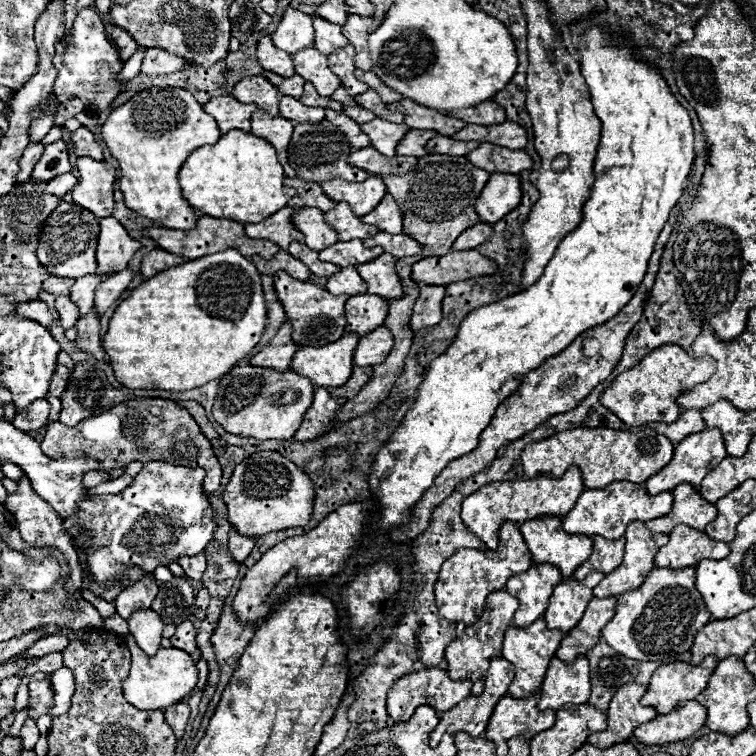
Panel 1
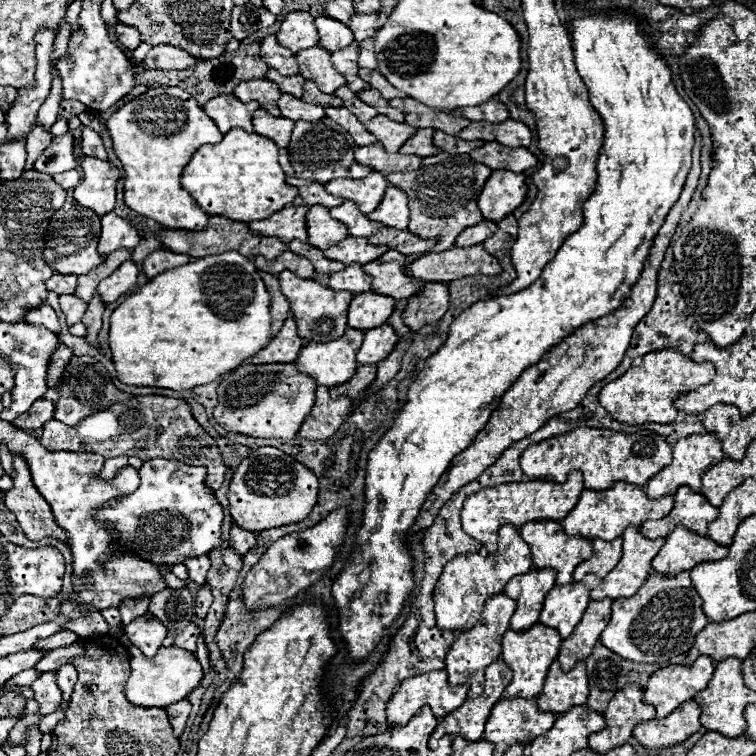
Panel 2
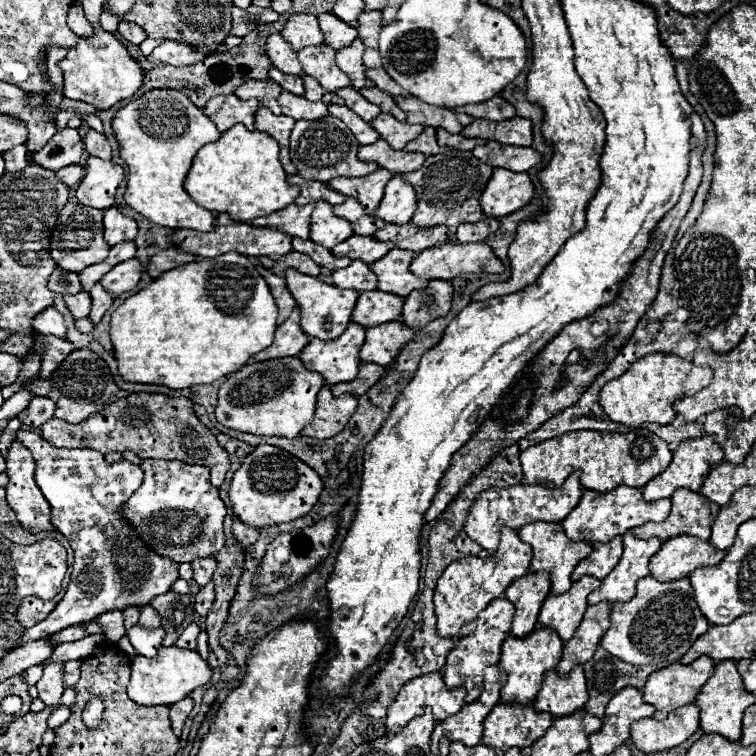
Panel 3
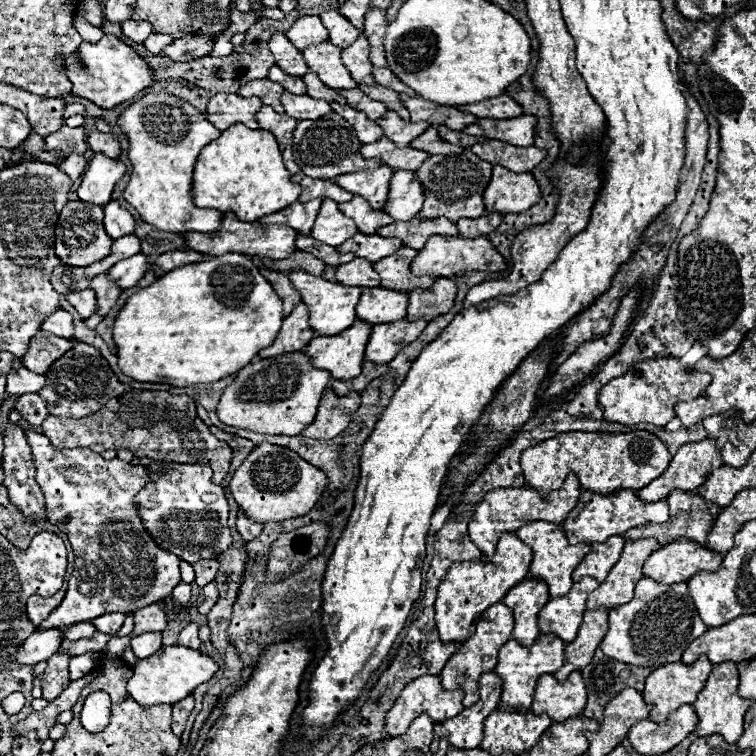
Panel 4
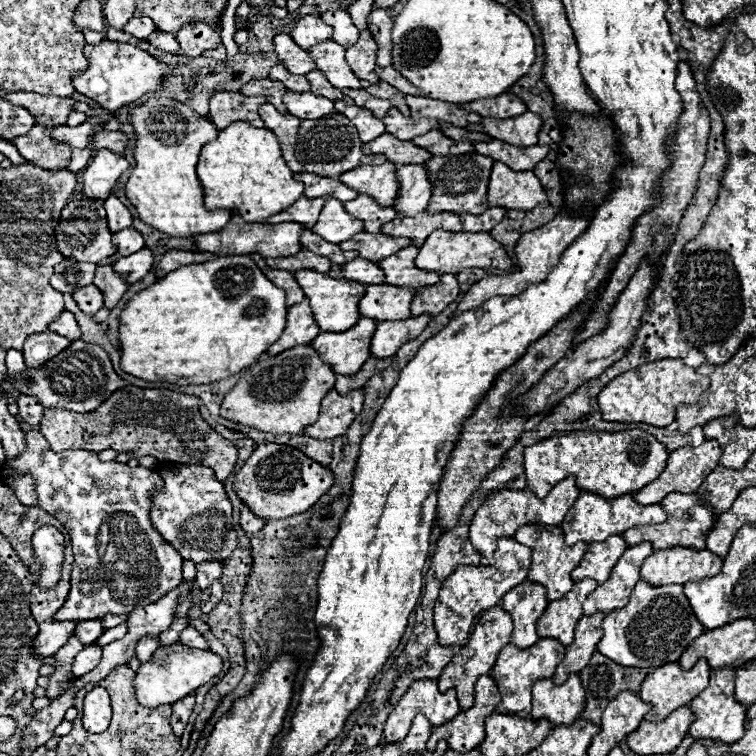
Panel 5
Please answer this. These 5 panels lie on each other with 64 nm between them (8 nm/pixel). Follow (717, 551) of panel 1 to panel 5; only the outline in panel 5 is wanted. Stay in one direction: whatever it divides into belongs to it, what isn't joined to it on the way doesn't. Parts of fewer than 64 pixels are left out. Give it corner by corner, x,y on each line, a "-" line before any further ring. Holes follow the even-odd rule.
674,546
650,554
640,570
642,580
654,586
686,584
690,580
702,580
716,576
722,570
722,558
708,550
694,550

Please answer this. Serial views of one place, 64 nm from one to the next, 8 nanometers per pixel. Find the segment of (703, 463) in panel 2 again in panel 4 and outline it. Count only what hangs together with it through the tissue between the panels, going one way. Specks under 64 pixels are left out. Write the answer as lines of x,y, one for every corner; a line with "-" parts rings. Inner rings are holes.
706,438
702,442
690,442
690,444
684,444
678,448
678,452
672,456
670,460
670,466
668,470
658,476
656,480
652,480
652,484
644,486
638,490
638,498
642,502
658,502
658,500
664,500
668,498
670,492
674,490
688,490
688,492
694,492
698,486
704,484
704,480
708,478
708,474
716,468
720,468
724,462
722,462
722,454
716,446
716,440
714,438

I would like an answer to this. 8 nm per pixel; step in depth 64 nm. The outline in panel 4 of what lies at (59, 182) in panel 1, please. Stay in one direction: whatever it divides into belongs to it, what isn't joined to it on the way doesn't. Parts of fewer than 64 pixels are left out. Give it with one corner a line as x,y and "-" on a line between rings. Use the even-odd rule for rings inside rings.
70,156
68,160
64,160
64,164
60,164
60,170
64,170
64,174
68,174
70,180
78,180
84,168
86,168
84,156

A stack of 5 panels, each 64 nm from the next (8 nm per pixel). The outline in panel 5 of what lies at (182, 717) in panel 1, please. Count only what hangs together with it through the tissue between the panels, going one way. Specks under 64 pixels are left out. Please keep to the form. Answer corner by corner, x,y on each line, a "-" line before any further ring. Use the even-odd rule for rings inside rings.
186,696
184,700
178,700
176,704
172,704
172,728
174,728
174,734
176,736
182,736
186,724
188,724
188,718
192,714
192,708
194,708
194,696

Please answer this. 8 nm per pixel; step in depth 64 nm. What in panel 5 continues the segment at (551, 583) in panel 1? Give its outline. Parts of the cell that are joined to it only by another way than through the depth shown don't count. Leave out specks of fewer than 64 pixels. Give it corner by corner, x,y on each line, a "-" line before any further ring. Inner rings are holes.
522,582
503,596
502,608
508,610
514,620
512,644
518,648
530,648
538,642
536,622
544,614
546,604
546,588
534,582

